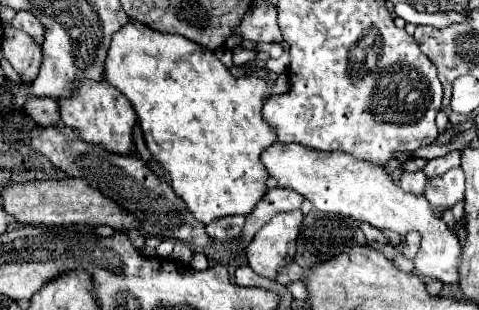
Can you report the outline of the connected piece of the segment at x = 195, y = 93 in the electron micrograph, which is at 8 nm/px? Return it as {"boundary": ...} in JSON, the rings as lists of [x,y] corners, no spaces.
{"boundary":[[[131,21],[129,25],[125,25],[123,29],[119,29],[115,35],[113,35],[113,41],[111,41],[111,47],[109,47],[109,53],[107,53],[107,61],[105,61],[105,81],[109,81],[113,87],[117,87],[133,105],[137,117],[139,117],[139,125],[143,129],[143,137],[145,137],[145,143],[153,155],[155,161],[159,161],[165,169],[165,173],[169,173],[171,177],[171,187],[175,189],[175,193],[187,203],[189,211],[193,213],[193,217],[201,223],[211,223],[215,219],[221,219],[221,217],[231,217],[231,215],[251,215],[253,213],[253,207],[261,201],[261,197],[265,195],[267,191],[267,177],[269,173],[265,171],[259,155],[277,141],[277,135],[273,131],[273,127],[269,127],[269,123],[265,123],[263,115],[261,115],[261,107],[265,103],[265,99],[269,97],[271,89],[267,87],[267,81],[257,77],[257,75],[243,75],[243,77],[235,77],[229,73],[229,69],[205,47],[189,41],[189,39],[181,39],[181,35],[163,35],[163,33],[157,33],[149,27],[145,27],[143,23],[139,21]]]}

